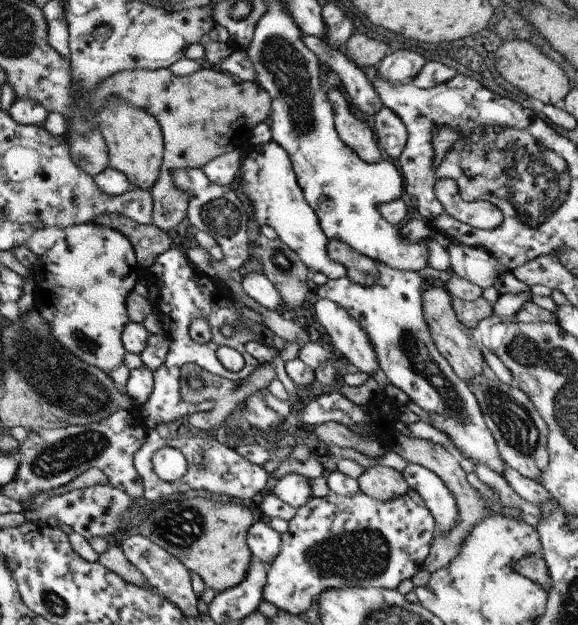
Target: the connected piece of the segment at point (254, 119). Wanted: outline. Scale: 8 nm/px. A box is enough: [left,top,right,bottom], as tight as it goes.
[88,67,270,232]

